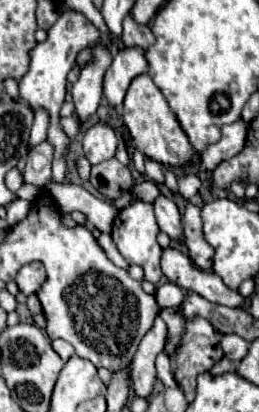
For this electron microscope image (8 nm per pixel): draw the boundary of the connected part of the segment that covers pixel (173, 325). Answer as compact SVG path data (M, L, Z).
M166 308L166 310L160 312L160 316L162 316L162 320L164 320L166 326L168 326L168 342L166 342L164 352L166 352L168 356L172 356L174 350L176 350L176 346L178 346L178 342L180 342L184 318L182 318L182 314L180 314L180 308Z

